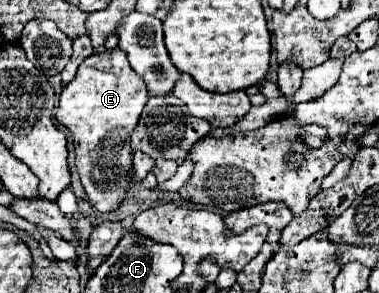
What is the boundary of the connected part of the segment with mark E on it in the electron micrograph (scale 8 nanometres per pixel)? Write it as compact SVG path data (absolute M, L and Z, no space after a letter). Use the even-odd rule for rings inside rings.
M121 49L87 57L79 65L75 79L67 83L61 93L55 117L71 131L77 173L89 203L99 213L115 211L133 183L133 149L129 147L129 137L137 127L147 99L149 95L143 79L129 67Z

